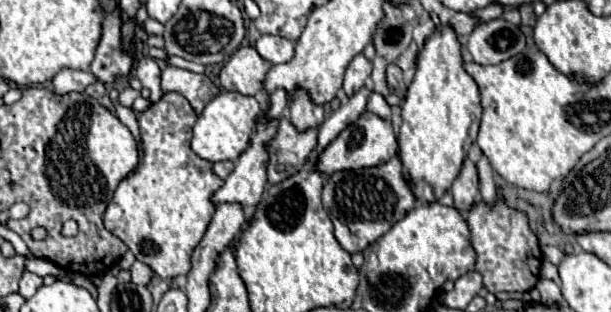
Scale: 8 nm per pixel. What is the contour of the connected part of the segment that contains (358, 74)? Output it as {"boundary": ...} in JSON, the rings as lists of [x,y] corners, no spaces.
{"boundary":[[[357,55],[351,63],[349,63],[349,67],[347,67],[347,71],[345,71],[345,81],[343,81],[343,91],[345,91],[345,95],[347,97],[351,97],[351,95],[355,95],[363,85],[365,85],[365,81],[367,81],[367,77],[371,75],[371,63],[365,59],[365,55]]]}

